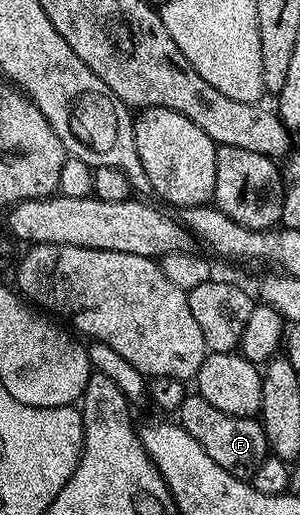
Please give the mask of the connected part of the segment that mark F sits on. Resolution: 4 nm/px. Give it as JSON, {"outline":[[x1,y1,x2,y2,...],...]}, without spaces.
{"outline":[[196,393,186,394,179,412,179,422,203,449,207,449,207,457,215,461,215,465,223,465,227,473,249,481,255,469,270,454,269,443,265,439,265,430,256,418,244,419,238,415,228,415,210,405,204,397]]}

